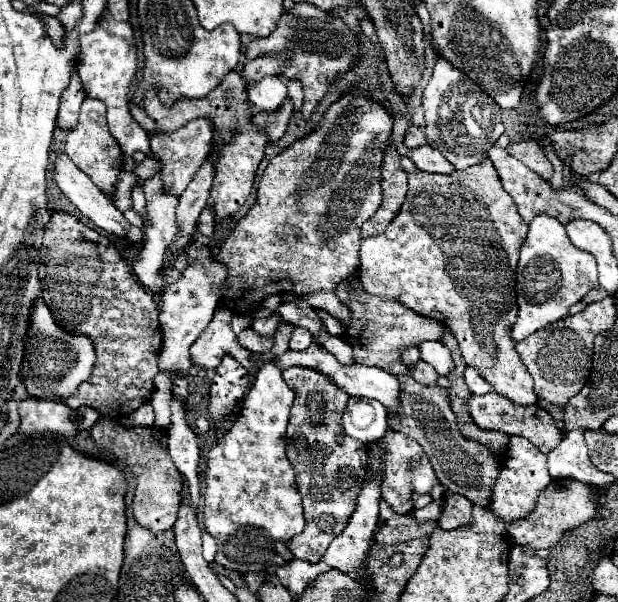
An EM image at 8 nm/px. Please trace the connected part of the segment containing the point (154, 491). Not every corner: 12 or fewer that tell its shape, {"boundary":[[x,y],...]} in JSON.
{"boundary":[[53,212],[39,266],[91,378],[61,402],[137,480],[135,520],[173,528],[167,430],[125,428],[153,394],[157,304],[109,238]]}

